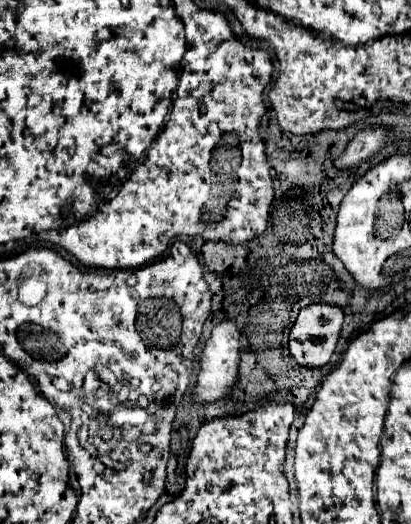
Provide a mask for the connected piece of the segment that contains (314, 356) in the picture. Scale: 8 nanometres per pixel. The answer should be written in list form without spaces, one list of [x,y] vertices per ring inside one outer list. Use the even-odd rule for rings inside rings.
[[[317,303],[317,305],[309,305],[309,307],[301,309],[301,313],[299,313],[299,317],[291,329],[291,335],[289,335],[289,349],[291,349],[291,355],[297,359],[299,365],[323,367],[325,363],[329,363],[329,359],[335,351],[339,333],[341,333],[343,317],[345,317],[343,309],[337,305]],[[315,337],[323,337],[323,339],[315,341]]]

